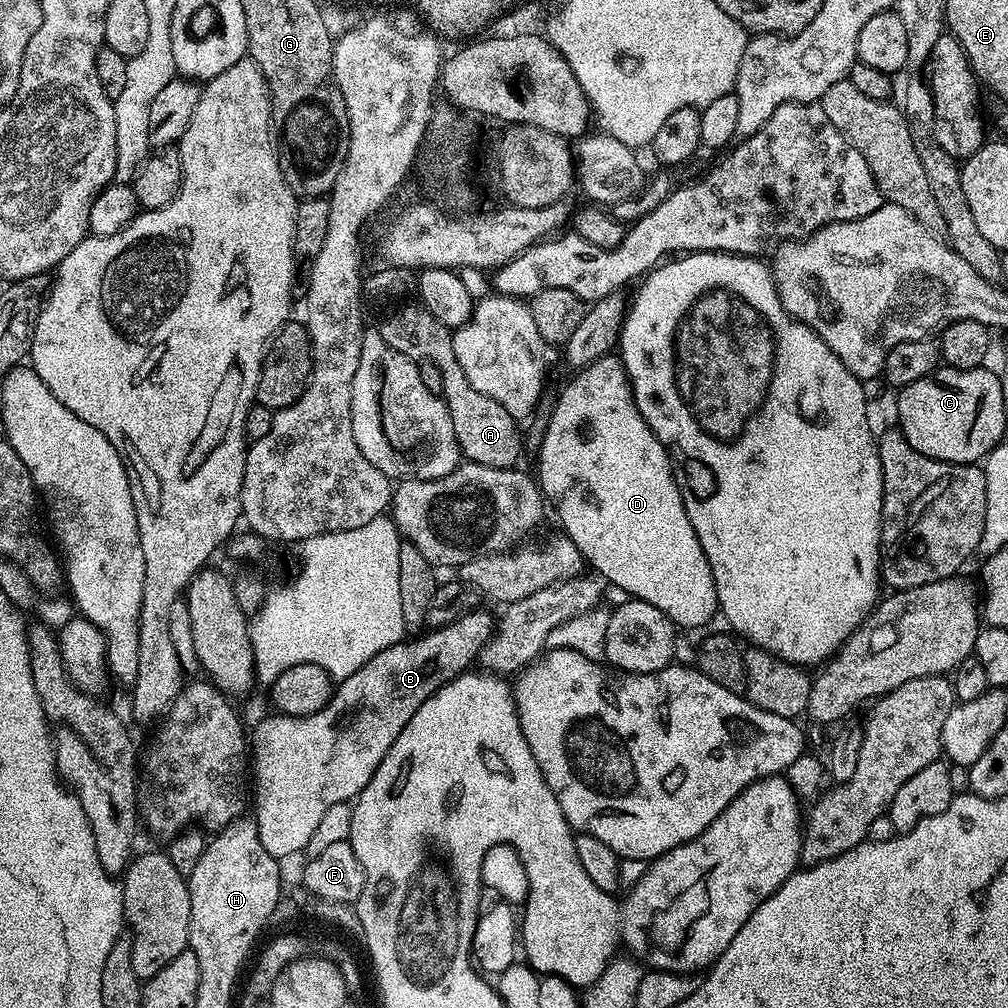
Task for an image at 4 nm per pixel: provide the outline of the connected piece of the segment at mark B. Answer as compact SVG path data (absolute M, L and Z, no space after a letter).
M483 610L467 612L446 626L425 631L419 638L409 639L374 654L374 658L350 674L350 678L335 685L332 701L322 710L309 716L271 714L253 732L251 729L250 764L254 769L254 804L256 800L254 819L258 838L262 838L262 846L266 846L271 856L283 858L295 852L303 853L318 822L322 822L322 814L326 814L326 810L335 804L355 801L370 782L374 770L378 770L390 746L394 746L394 738L398 738L406 722L414 718L418 706L422 706L422 702L429 700L444 684L469 671L471 664L468 663L471 660L473 663L479 657L493 631L494 616L490 613Z

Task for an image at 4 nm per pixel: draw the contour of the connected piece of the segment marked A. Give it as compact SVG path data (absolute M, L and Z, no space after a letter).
M467 382L460 383L460 404L449 396L447 402L450 422L454 422L454 438L465 461L495 468L510 468L517 463L522 451L521 425L494 398L486 398L486 394L474 390Z

